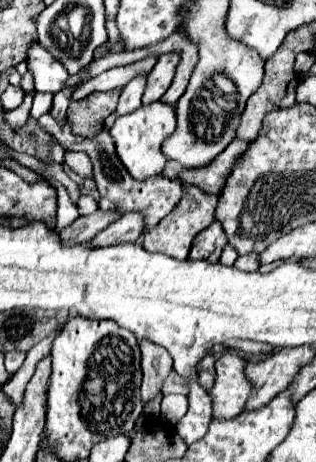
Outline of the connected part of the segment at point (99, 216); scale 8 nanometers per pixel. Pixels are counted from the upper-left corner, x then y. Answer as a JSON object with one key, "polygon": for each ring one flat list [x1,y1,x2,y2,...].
{"polygon":[[95,210,89,216,81,216,77,218,71,226,61,228,59,236,61,242,71,242,71,244,83,244,89,242,97,232,101,232,103,228,107,228,111,222,115,222,119,218,119,214,105,214,103,210]]}

